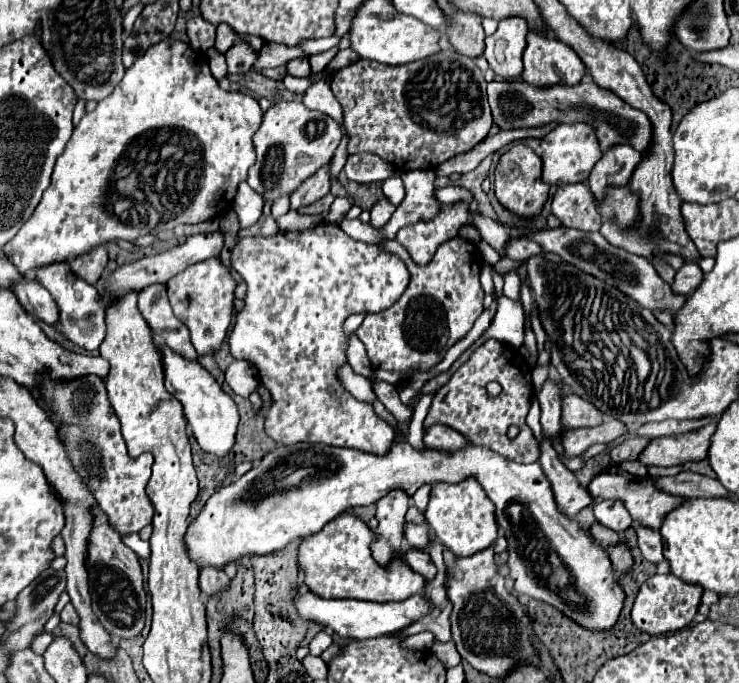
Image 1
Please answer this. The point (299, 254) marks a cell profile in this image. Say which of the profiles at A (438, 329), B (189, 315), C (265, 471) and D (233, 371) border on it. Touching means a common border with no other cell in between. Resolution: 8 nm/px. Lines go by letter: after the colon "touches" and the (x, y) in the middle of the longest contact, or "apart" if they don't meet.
A: touches (406, 286)
B: touches (229, 328)
C: touches (340, 446)
D: touches (252, 365)

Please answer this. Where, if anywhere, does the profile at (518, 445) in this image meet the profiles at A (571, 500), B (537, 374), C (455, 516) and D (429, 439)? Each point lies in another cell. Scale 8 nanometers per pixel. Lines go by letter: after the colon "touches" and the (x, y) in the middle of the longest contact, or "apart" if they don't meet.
A: touches (541, 451)
B: touches (531, 382)
C: apart
D: touches (451, 428)

